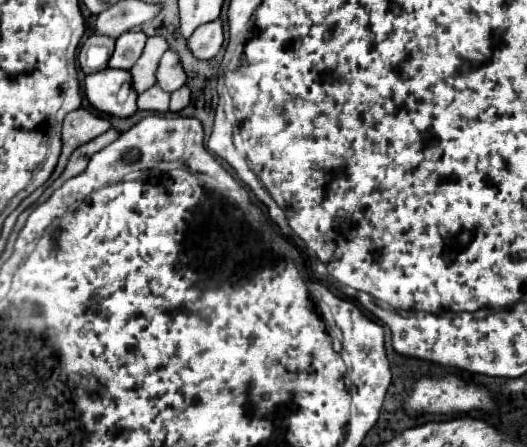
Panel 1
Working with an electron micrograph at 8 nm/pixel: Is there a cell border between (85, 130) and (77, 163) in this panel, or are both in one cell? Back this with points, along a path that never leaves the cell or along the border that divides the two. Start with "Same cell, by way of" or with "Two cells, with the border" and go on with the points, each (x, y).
Two cells, with the border (69, 159), (81, 145), (90, 143), (93, 139), (96, 139), (99, 135), (112, 128)

